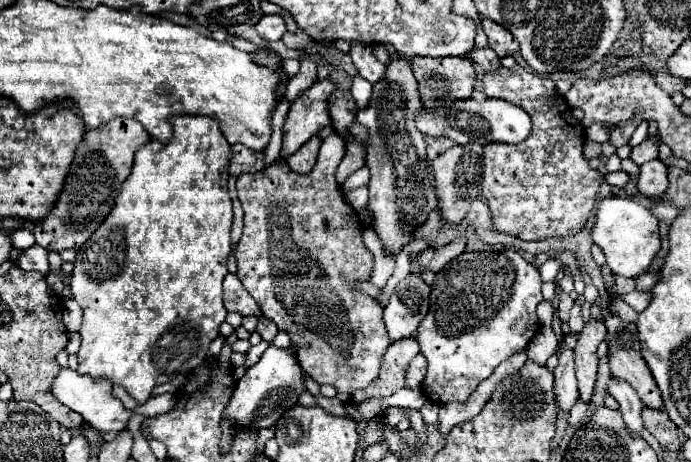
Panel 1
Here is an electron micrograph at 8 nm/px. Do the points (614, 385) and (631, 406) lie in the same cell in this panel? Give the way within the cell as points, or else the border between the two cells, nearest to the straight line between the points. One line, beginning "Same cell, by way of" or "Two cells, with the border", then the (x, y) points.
Same cell, by way of (632, 398)

